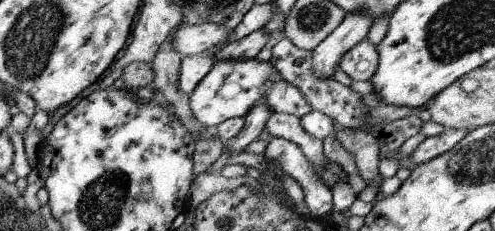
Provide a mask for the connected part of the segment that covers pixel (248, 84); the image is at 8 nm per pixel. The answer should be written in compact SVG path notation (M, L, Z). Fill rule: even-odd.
M256 58L216 60L188 98L192 115L206 127L217 126L228 118L243 118L255 102L262 99L270 112L284 112L301 118L312 111L302 92L282 79L270 60L258 61Z

